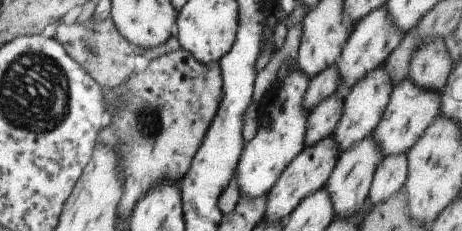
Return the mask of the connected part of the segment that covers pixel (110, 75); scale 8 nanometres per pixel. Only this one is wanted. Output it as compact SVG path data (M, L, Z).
M92 18L85 22L73 22L65 24L61 22L61 26L57 26L55 34L52 36L64 51L75 61L80 64L86 73L97 82L100 86L121 86L134 70L133 58L138 52L135 46L128 40L125 40L117 32L115 25L110 18L95 23Z

